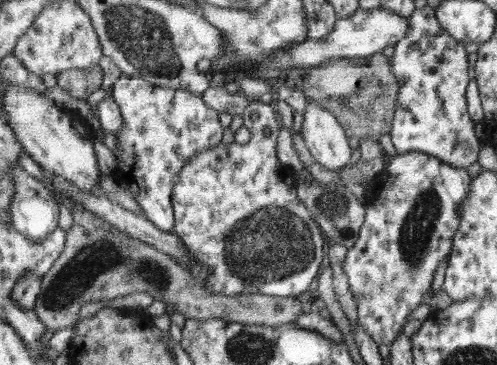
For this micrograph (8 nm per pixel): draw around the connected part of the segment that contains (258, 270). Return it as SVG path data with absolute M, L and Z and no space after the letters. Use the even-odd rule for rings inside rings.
M249 100L242 115L243 125L246 126L251 133L250 140L247 144L232 142L228 147L218 144L218 146L214 146L214 148L210 148L210 150L198 152L198 154L180 170L180 174L178 174L176 182L174 182L174 190L172 190L176 220L174 232L176 232L175 235L182 240L184 246L186 246L186 250L190 252L192 264L187 267L189 272L196 279L203 277L204 284L210 292L226 294L226 296L236 296L236 294L264 294L268 296L297 297L299 294L302 294L304 290L308 290L310 282L312 282L312 280L318 276L318 272L320 272L320 264L322 264L322 260L324 260L324 258L322 258L322 256L324 256L324 254L322 254L322 234L320 234L318 224L312 220L310 211L308 211L304 204L300 204L300 200L298 196L296 196L294 176L290 174L290 170L286 168L286 165L282 166L282 164L278 162L278 158L276 158L276 138L278 138L278 128L280 128L280 124L278 124L278 120L276 120L276 112L272 110L272 103L264 103L262 100Z

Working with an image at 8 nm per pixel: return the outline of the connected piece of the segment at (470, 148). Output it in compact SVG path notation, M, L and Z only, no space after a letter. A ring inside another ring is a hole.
M426 4L422 8L415 8L409 16L408 33L406 37L395 44L394 59L391 61L392 71L399 80L400 92L396 99L395 120L390 129L392 146L398 155L404 153L424 153L444 159L444 162L465 169L476 162L480 142L474 132L474 121L466 112L466 86L470 82L470 60L464 44L448 34L440 27L435 11Z

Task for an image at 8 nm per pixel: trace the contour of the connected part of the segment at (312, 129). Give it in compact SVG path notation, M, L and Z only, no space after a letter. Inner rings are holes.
M306 100L301 135L310 154L328 170L339 171L350 160L352 150L336 116L312 100Z

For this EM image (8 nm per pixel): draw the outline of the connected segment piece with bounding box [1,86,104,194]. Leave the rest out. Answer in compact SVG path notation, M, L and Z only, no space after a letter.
M8 86L2 97L2 112L6 116L8 126L16 134L16 140L24 146L24 151L46 172L54 173L64 180L72 183L82 191L90 191L91 194L104 194L100 188L101 177L100 154L96 154L96 131L93 129L87 117L81 118L77 112L68 109L68 106L60 106L56 98L42 95L32 88Z

